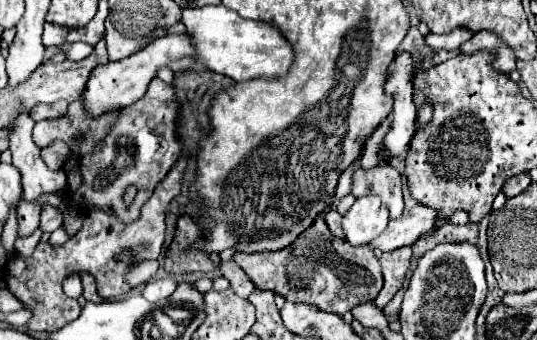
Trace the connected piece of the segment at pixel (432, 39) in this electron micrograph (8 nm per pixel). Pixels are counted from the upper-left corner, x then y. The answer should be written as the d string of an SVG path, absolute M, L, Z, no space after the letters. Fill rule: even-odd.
M454 29L448 35L434 35L434 33L430 33L428 37L424 37L424 43L428 47L434 47L434 49L458 49L470 37L472 37L472 33L468 29Z

